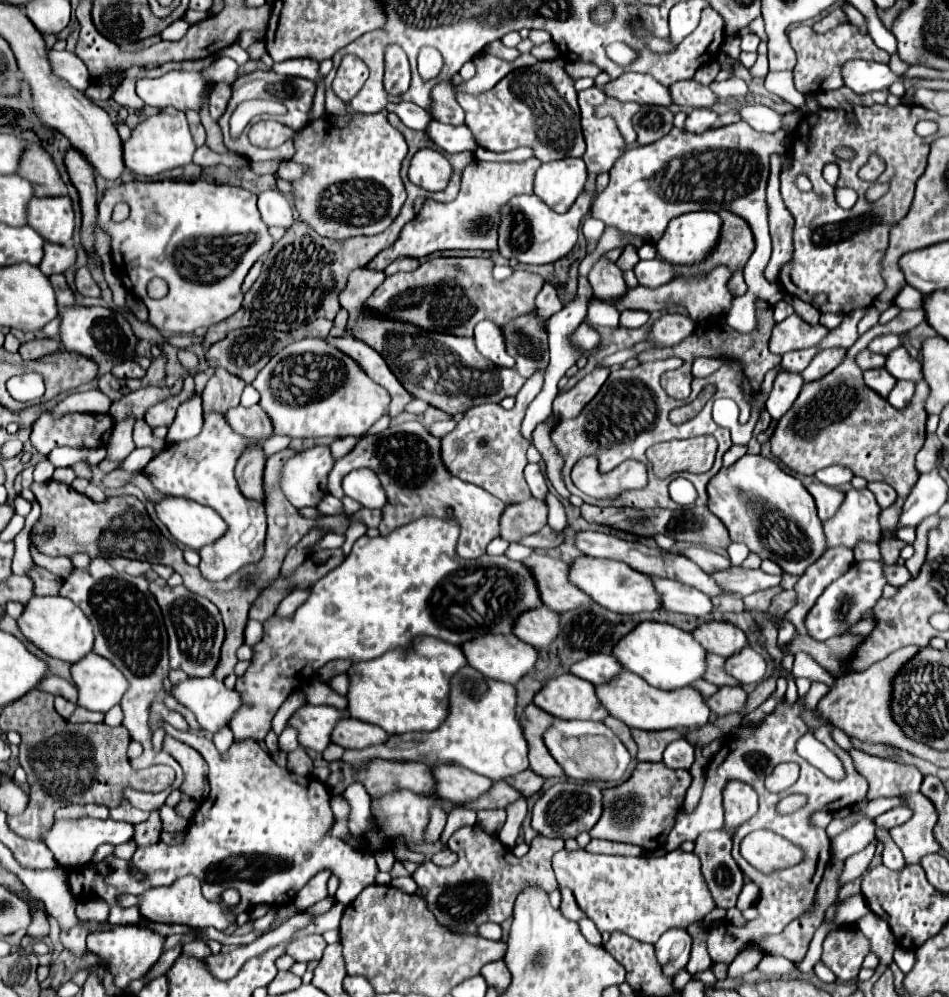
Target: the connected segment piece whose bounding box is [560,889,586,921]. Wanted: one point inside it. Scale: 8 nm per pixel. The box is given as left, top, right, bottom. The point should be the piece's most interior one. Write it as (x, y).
(569, 909)

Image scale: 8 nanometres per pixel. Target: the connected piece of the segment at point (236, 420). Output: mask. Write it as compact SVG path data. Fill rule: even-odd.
M238 405L226 413L226 419L236 433L248 439L268 439L274 433L272 421L260 405L252 407Z

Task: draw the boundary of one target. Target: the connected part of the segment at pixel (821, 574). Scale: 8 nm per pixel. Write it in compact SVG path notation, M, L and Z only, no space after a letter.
M826 549L818 561L814 561L804 575L796 583L796 593L798 593L798 603L784 615L784 619L790 619L796 625L796 631L800 635L806 635L806 629L802 627L802 621L806 613L810 611L810 605L822 595L822 591L836 581L850 565L854 563L854 555L850 549Z

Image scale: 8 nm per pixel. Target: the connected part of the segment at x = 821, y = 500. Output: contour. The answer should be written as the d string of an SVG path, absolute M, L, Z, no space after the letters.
M812 483L808 485L808 491L810 495L814 497L816 501L816 509L818 509L818 517L820 519L826 519L826 517L832 517L840 503L844 501L844 493L840 493L838 489L834 487L828 487L828 485L822 485L822 483Z

